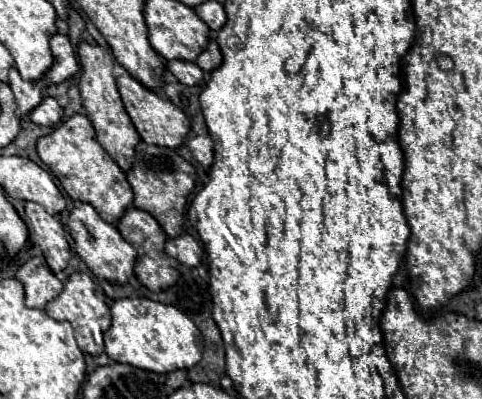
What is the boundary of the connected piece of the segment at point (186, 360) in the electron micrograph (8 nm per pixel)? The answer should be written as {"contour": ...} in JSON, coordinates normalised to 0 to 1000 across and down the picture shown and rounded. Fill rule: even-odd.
{"contour":[[[243,749],[230,769],[230,794],[230,820],[218,835],[218,885],[239,910],[259,910],[317,935],[355,935],[367,925],[392,925],[417,900],[417,830],[359,764],[313,749]]]}

